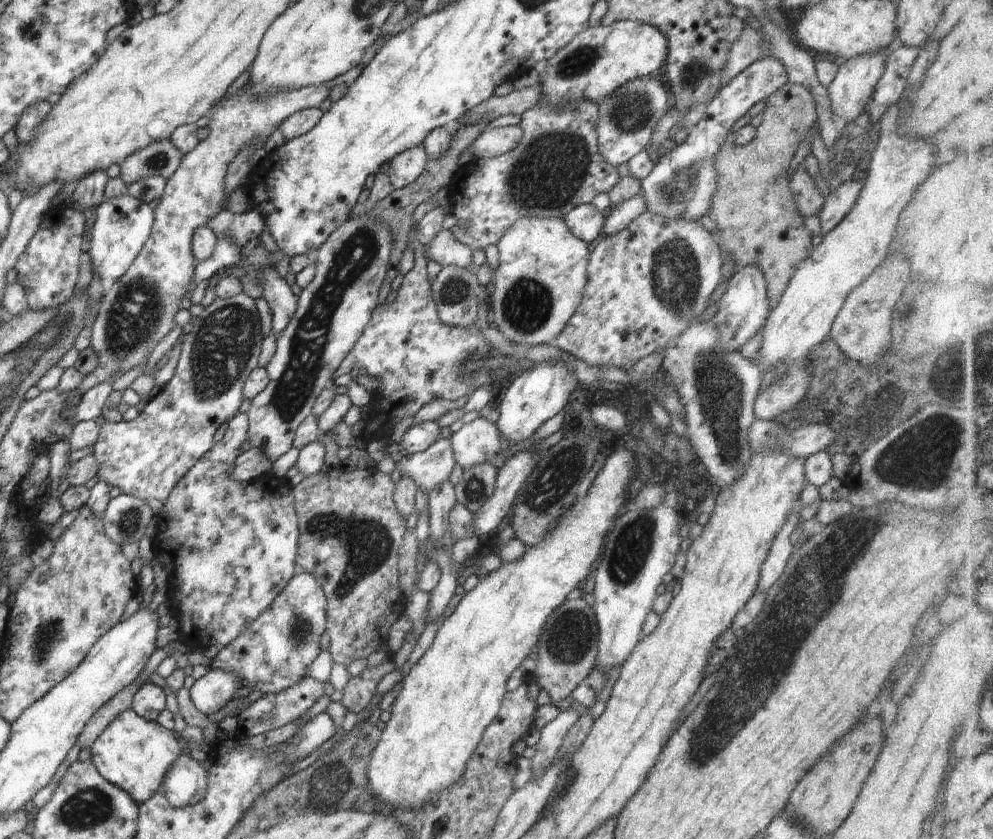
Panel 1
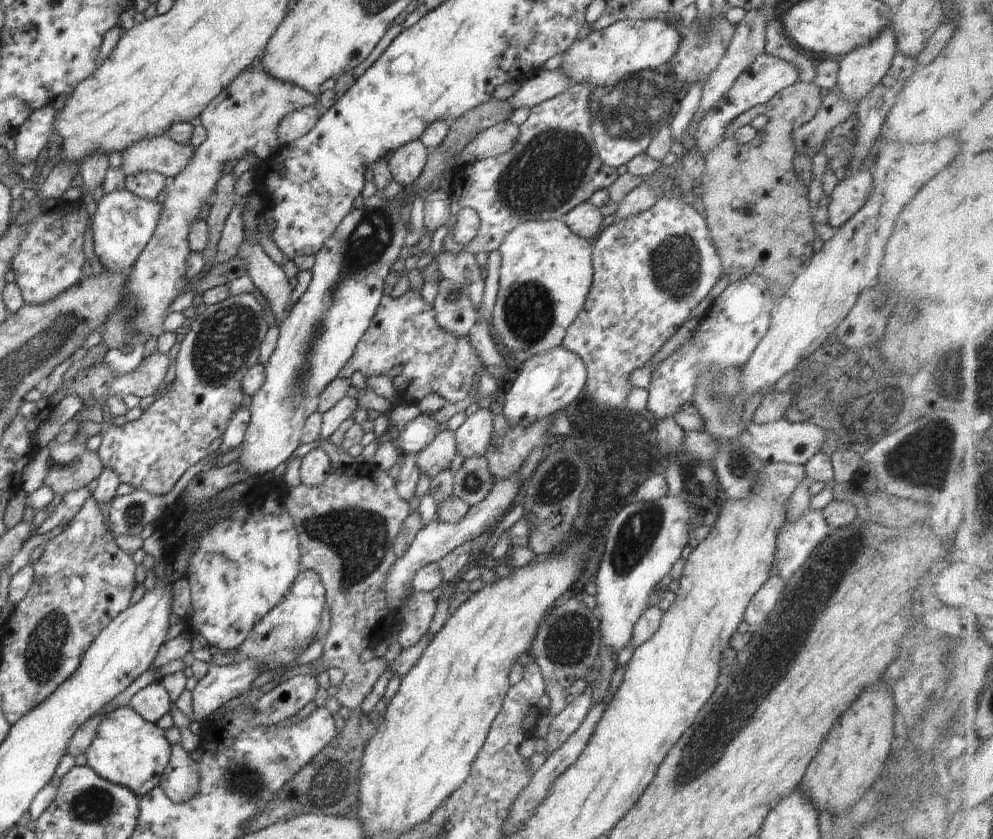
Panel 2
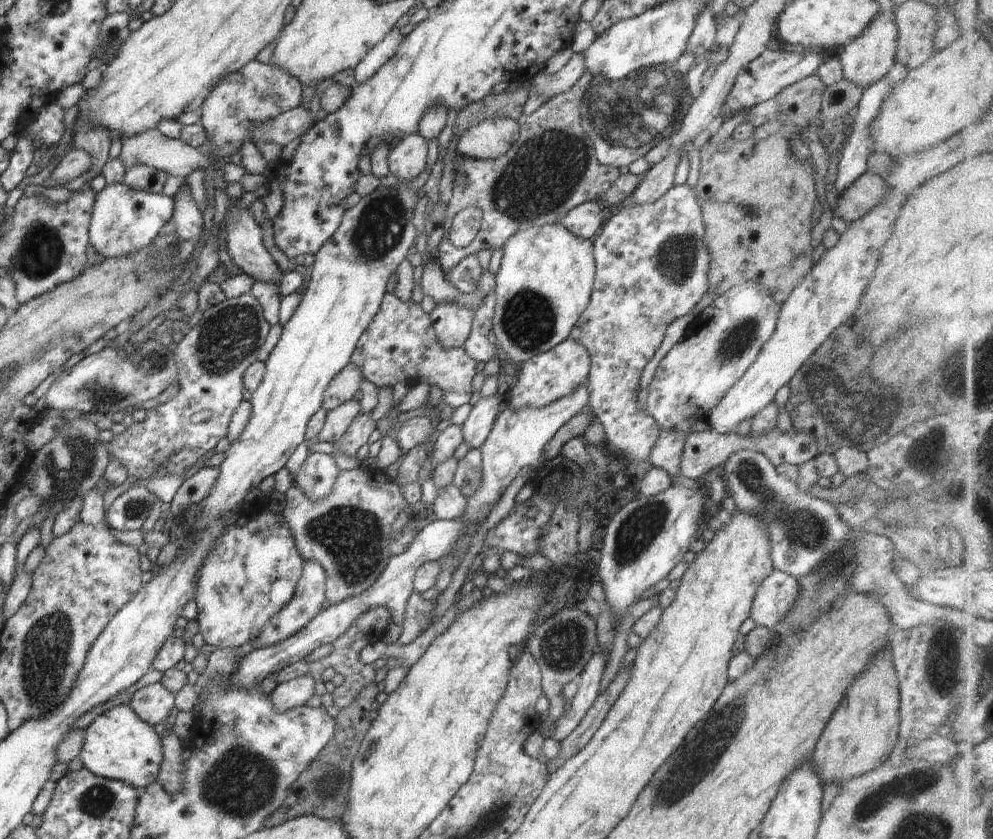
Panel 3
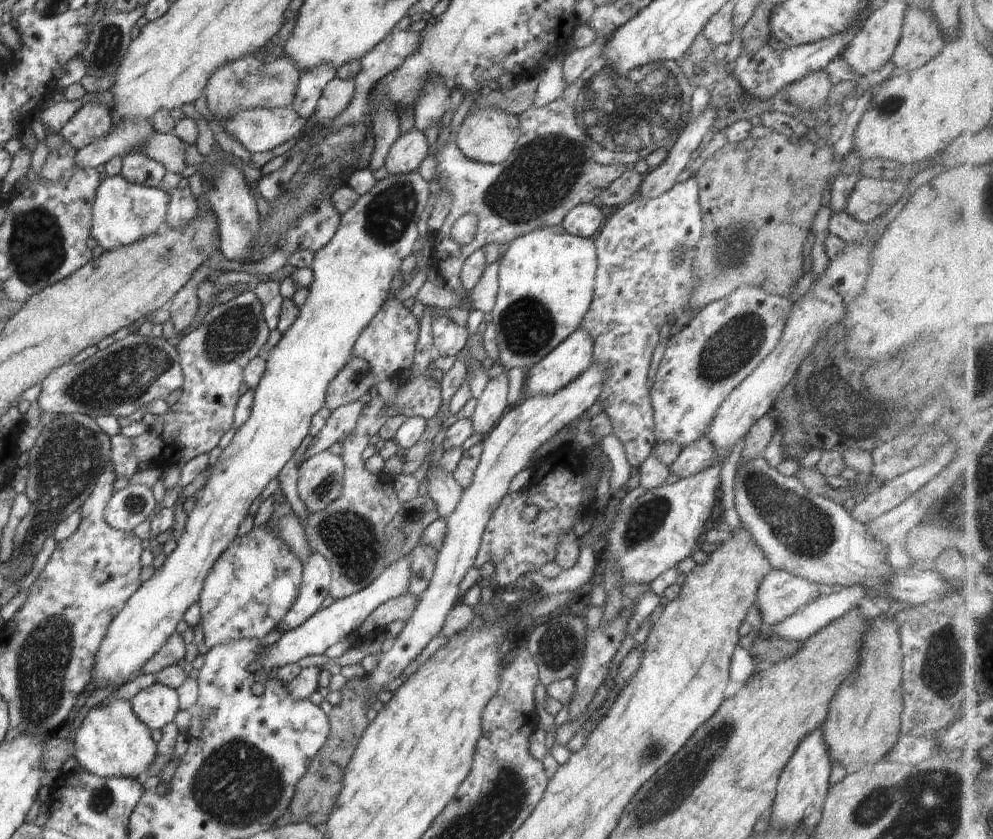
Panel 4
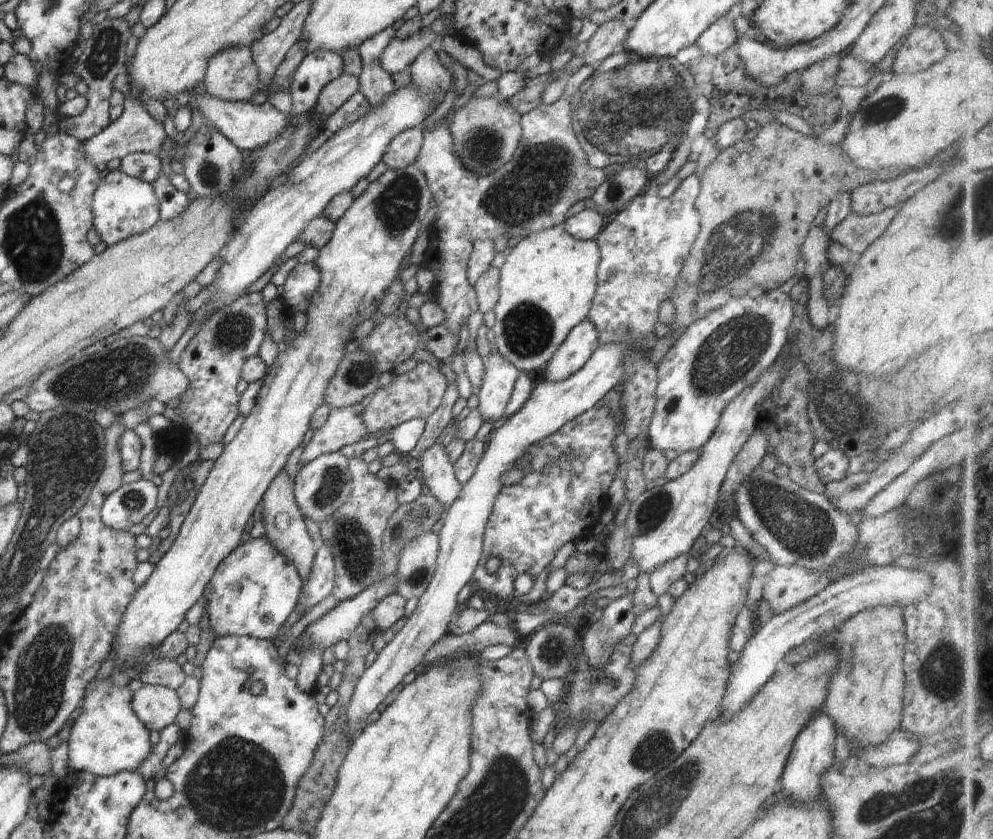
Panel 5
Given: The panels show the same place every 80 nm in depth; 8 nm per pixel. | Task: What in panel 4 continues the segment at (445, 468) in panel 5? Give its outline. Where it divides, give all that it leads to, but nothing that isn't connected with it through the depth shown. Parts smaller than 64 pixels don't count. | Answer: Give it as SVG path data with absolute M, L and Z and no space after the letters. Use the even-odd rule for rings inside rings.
M430 466L426 477L428 477L427 494L434 500L439 517L445 520L456 510L455 507L462 497L463 489L454 480L452 474L446 474L442 470L442 466Z

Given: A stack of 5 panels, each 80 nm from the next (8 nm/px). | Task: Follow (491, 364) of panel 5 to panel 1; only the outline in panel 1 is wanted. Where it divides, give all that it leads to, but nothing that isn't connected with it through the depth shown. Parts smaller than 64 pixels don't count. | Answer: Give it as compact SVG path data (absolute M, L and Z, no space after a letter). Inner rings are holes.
M479 417L470 423L464 423L459 431L449 435L455 461L464 469L490 462L501 450L501 434L496 425L484 417Z

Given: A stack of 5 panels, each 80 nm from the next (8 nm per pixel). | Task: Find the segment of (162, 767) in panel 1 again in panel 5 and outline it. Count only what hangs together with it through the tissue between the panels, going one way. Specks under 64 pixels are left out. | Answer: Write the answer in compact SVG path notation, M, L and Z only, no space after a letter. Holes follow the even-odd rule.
M110 678L90 680L82 703L79 706L81 713L74 721L68 740L68 758L66 761L66 772L82 771L93 776L108 777L120 772L135 772L138 766L147 760L152 752L152 742L150 742L150 731L138 720L132 708L133 693L126 686L115 686L110 683Z

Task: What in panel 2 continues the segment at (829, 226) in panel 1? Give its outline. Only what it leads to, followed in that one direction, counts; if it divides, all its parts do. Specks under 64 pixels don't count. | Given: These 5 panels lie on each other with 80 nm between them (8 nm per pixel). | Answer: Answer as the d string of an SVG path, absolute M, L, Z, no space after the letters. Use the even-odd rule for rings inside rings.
M871 170L852 173L846 179L839 181L829 195L827 224L835 230L853 217L865 205L872 187L874 178Z

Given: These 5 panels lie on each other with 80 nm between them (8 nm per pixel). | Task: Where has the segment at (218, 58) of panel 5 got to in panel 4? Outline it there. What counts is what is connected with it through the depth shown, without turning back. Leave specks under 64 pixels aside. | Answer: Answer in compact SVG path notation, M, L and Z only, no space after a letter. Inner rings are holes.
M246 54L234 62L220 66L210 76L204 98L206 98L206 106L208 106L208 112L212 114L212 118L224 127L226 116L240 112L244 108L292 107L299 79L300 70L286 56L280 57L276 62L263 63L261 60L257 60L255 55Z

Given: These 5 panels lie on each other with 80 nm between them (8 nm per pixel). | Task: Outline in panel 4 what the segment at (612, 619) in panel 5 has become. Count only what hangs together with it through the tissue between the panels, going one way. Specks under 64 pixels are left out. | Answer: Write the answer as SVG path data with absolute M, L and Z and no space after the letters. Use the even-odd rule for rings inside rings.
M622 609L616 618L612 622L602 624L599 628L591 630L586 638L586 648L584 648L584 658L582 658L582 666L580 666L580 671L577 673L575 679L575 690L573 699L568 708L568 722L574 722L576 718L580 718L586 708L590 706L590 702L594 700L597 690L605 682L605 678L610 668L610 662L618 649L620 648L622 642L625 640L627 635L628 627L628 617L624 616L624 610Z

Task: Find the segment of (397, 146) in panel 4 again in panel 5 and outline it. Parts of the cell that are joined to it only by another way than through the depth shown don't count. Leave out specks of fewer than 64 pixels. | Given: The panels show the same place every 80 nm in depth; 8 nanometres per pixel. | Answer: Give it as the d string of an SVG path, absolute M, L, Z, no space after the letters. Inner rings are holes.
M408 129L398 135L388 144L382 161L389 170L406 168L408 164L416 163L416 156L422 146L423 131Z

